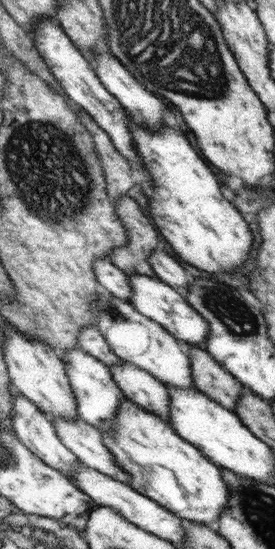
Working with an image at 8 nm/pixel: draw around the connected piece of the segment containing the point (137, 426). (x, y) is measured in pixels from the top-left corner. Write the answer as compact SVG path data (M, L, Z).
M125 398L117 409L113 427L101 433L101 437L115 464L130 475L130 486L135 491L172 511L182 521L195 521L219 531L218 517L229 499L221 469L177 435L168 423Z

